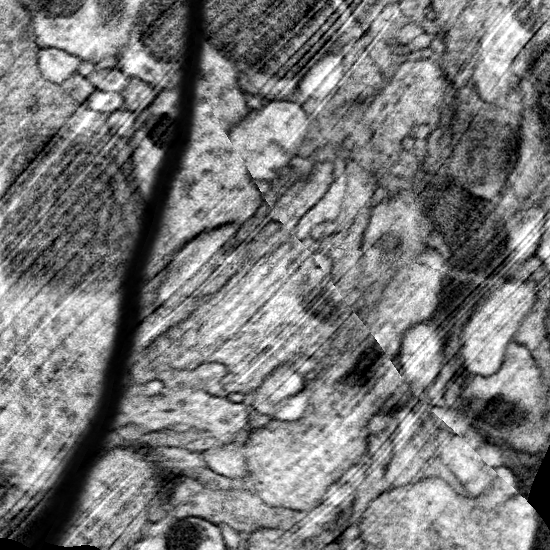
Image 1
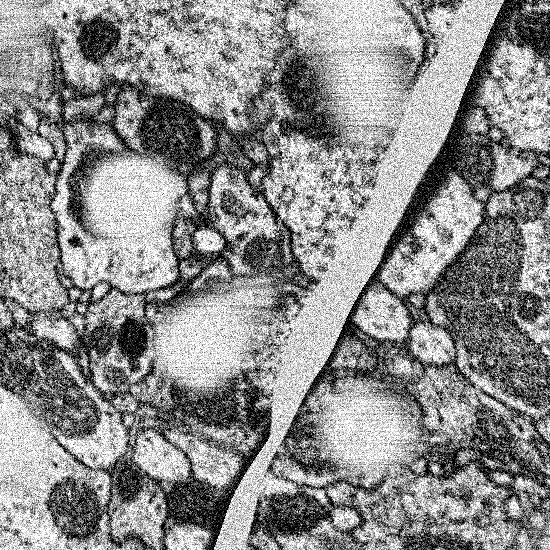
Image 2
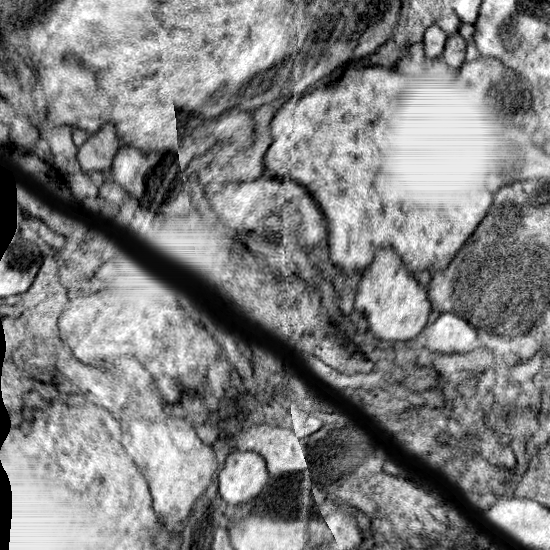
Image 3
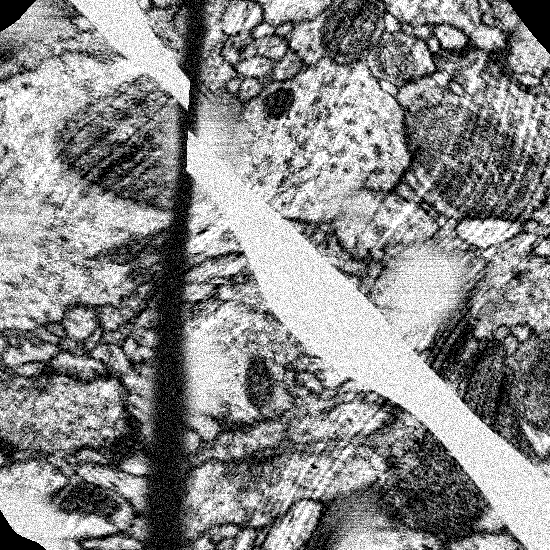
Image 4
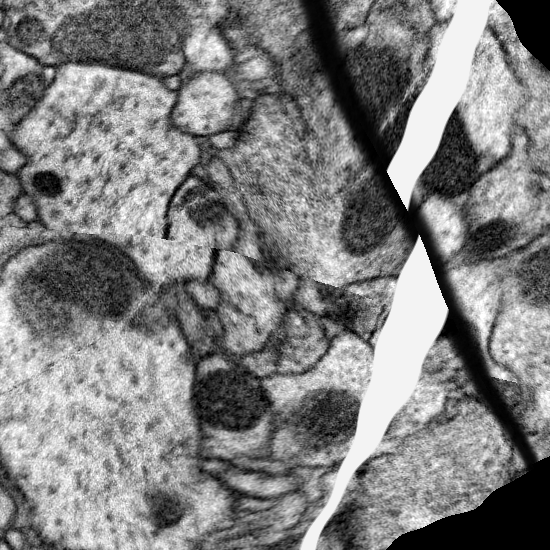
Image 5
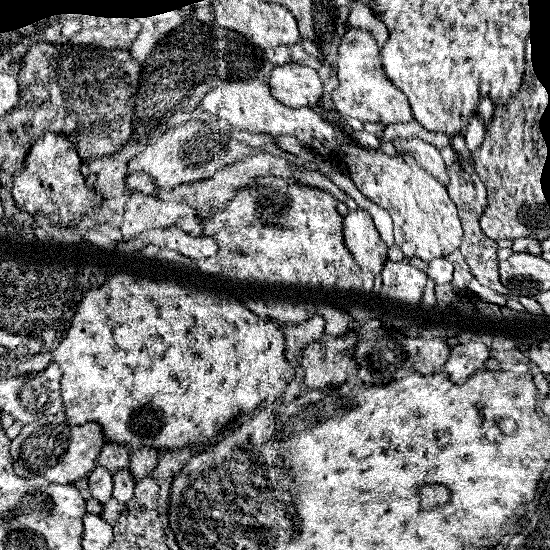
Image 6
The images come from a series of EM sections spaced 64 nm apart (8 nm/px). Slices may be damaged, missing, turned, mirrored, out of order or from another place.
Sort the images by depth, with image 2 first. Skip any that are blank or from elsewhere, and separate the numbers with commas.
2, 5, 3, 6, 1, 4

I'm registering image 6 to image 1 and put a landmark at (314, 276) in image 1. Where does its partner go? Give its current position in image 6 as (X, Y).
(229, 244)

